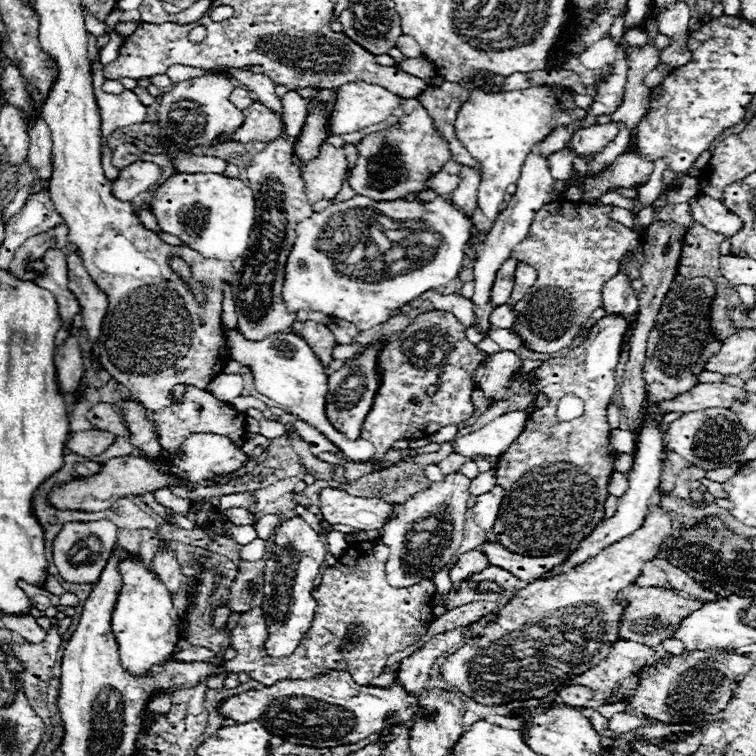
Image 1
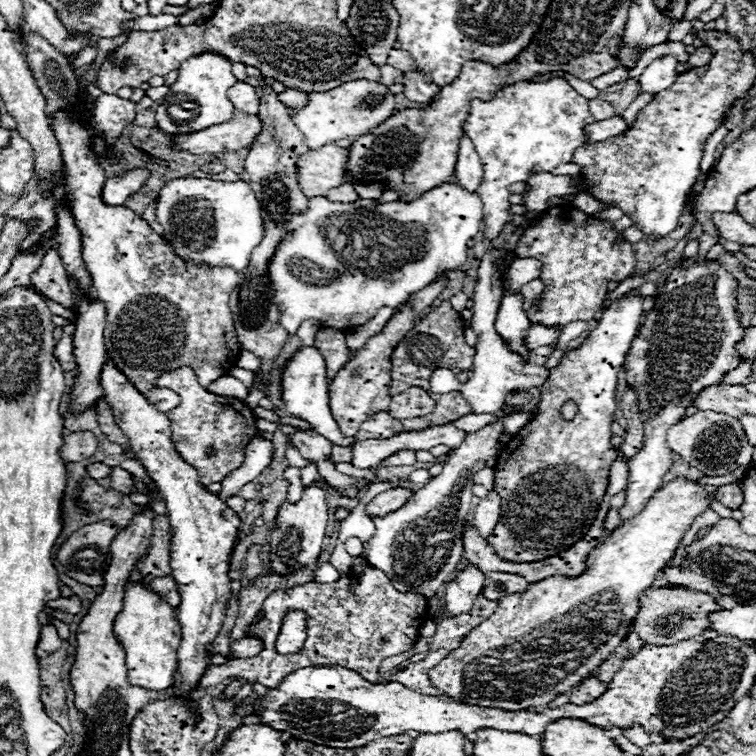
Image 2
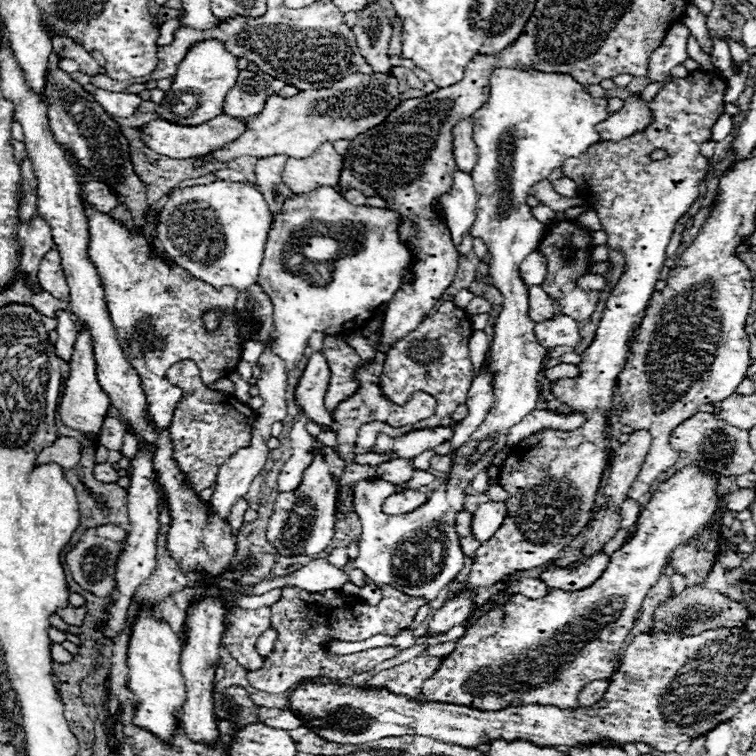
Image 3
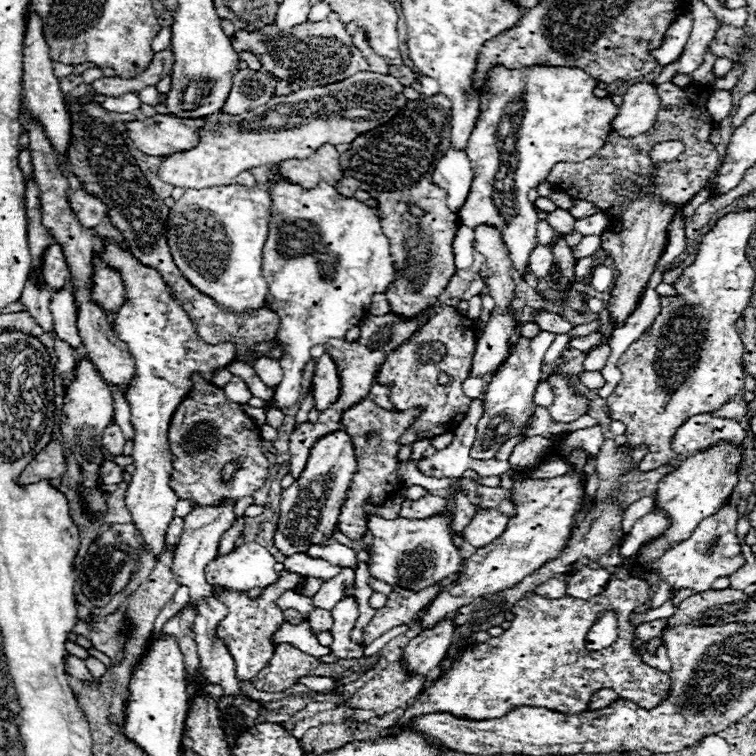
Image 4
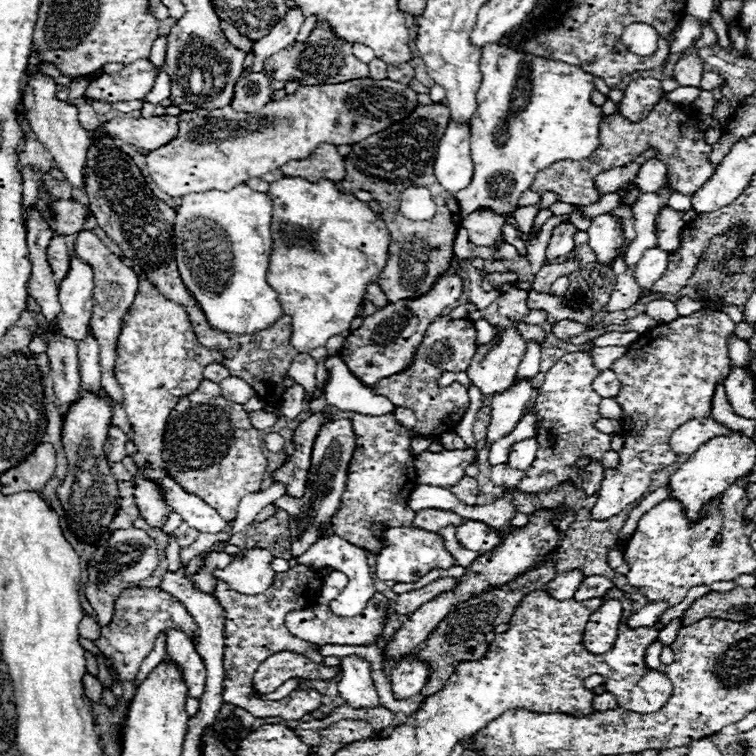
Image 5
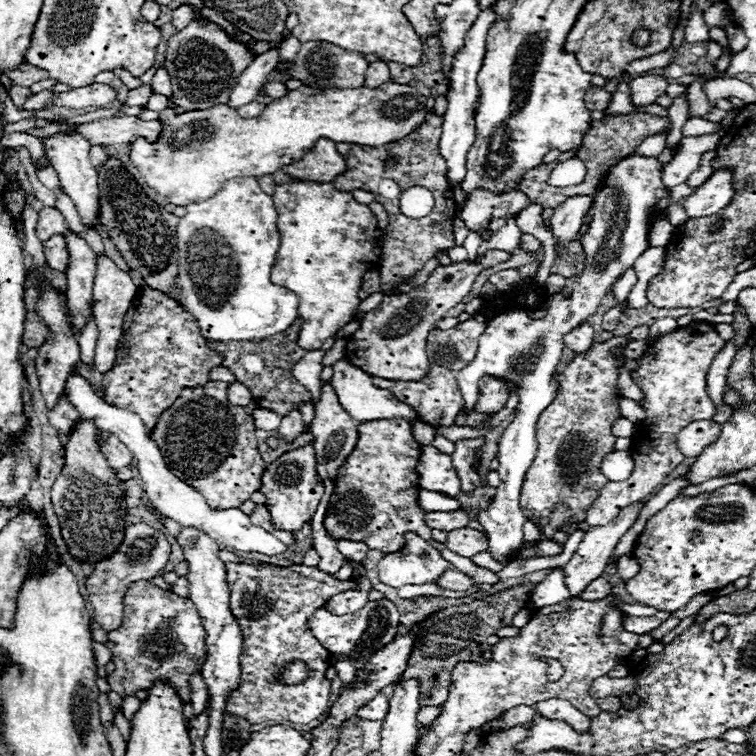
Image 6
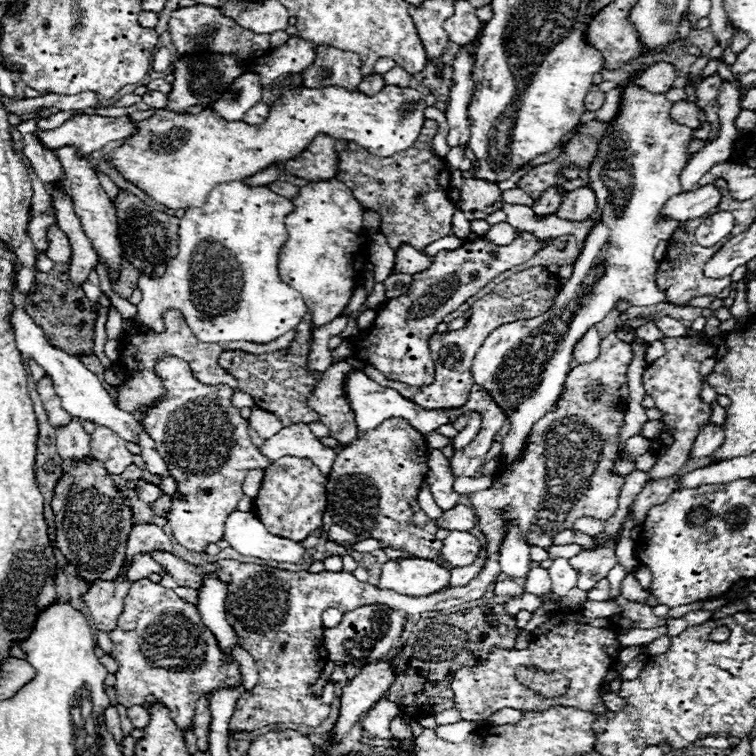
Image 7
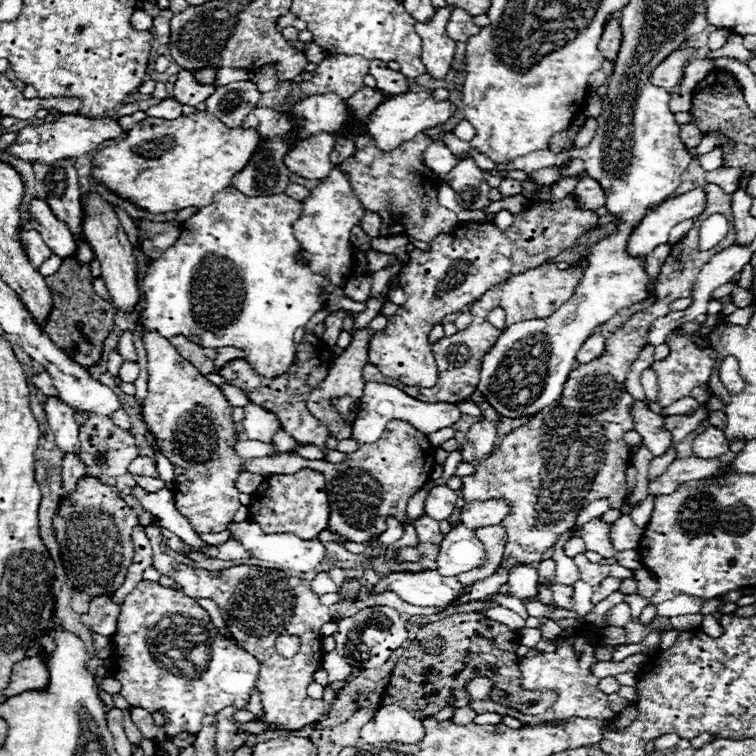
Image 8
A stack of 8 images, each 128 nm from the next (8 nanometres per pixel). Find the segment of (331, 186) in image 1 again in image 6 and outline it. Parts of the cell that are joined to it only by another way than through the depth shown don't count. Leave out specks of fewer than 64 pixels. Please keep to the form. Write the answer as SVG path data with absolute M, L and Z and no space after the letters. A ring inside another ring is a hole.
M318 140L314 148L298 162L282 168L288 176L298 180L314 180L314 182L332 182L338 174L346 170L346 160L336 152L332 140Z

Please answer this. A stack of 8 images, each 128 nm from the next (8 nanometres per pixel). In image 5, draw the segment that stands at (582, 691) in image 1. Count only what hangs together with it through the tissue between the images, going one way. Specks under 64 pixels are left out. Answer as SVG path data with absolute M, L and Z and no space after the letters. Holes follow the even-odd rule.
M604 692L604 694L596 694L594 696L594 710L612 710L616 708L616 698L610 694L610 692Z

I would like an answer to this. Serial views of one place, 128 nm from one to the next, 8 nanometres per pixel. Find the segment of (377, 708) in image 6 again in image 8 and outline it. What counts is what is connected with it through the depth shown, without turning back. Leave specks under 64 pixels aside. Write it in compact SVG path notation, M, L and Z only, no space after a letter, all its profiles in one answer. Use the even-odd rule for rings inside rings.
M382 706L380 710L376 710L374 720L362 726L360 732L360 738L366 744L380 744L380 742L414 744L422 740L422 736L424 736L422 722L400 706Z

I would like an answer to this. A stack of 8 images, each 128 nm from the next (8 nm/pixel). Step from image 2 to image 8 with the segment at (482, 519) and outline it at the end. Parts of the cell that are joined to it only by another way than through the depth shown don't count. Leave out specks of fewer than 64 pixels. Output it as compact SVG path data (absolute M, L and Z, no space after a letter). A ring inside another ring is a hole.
M456 524L440 542L436 562L438 574L442 576L458 576L462 572L470 572L484 562L484 544L476 538L474 530L466 528L464 524Z

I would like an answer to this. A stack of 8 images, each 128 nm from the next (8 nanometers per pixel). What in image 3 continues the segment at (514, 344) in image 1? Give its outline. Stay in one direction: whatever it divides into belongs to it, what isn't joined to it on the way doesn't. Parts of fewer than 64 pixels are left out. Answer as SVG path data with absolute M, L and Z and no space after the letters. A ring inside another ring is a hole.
M558 315L548 322L535 324L534 334L538 342L545 348L553 348L558 345L574 348L580 344L578 324L566 315Z

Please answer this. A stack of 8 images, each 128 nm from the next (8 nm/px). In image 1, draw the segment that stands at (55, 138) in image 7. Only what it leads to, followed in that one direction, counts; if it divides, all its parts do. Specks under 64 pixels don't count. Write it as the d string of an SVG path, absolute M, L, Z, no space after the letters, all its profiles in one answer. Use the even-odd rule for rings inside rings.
M254 102L250 108L244 110L244 122L242 128L238 128L234 134L230 134L224 142L268 142L274 140L282 130L282 120L278 114L270 112L260 102Z

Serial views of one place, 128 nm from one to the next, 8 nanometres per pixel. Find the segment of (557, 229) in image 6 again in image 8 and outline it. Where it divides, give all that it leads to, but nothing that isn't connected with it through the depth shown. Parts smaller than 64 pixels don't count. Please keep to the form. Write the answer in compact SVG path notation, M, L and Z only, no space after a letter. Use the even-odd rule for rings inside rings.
M588 174L574 188L574 196L576 196L580 208L598 210L600 206L606 204L606 192L604 192L604 188L596 180L592 180Z

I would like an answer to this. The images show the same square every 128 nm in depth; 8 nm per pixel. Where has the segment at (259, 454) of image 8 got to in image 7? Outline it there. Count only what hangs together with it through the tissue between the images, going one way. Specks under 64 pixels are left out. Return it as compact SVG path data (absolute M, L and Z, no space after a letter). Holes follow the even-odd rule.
M294 424L290 428L282 428L276 436L272 436L260 446L260 452L272 462L282 456L310 458L326 478L336 458L336 450L320 444L306 424Z

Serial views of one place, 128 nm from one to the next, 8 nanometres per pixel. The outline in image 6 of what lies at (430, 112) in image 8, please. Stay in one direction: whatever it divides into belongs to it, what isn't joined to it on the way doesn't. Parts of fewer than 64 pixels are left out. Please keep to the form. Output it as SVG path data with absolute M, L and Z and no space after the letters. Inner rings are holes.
M386 82L374 90L370 88L298 88L290 90L286 96L274 100L264 108L258 118L240 118L228 106L216 106L198 112L174 114L172 108L160 112L158 120L162 122L162 136L154 144L148 140L134 140L130 144L130 160L156 194L164 196L170 204L186 206L192 202L202 202L214 196L226 180L242 178L242 176L264 176L280 170L286 164L300 160L306 152L312 150L318 138L330 138L334 142L362 144L362 146L382 146L388 142L396 142L414 132L428 112L426 96L422 96L416 88Z

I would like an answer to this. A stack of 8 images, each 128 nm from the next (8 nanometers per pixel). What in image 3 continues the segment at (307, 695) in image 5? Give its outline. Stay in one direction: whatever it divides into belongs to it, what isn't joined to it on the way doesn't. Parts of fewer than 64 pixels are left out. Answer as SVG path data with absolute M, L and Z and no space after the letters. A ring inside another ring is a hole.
M228 608L224 620L222 646L236 658L244 670L258 670L264 664L264 656L256 652L256 642L262 632L270 628L270 608L242 610Z

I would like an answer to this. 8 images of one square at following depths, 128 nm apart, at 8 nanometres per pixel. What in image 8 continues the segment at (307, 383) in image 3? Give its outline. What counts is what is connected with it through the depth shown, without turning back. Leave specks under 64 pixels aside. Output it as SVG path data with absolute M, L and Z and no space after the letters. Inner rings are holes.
M366 382L362 396L362 410L356 418L352 438L360 444L372 444L380 438L380 434L384 432L384 428L390 420L404 420L404 422L412 424L414 428L418 428L422 434L432 434L432 432L438 432L440 428L452 426L454 422L458 422L458 418L460 418L460 410L456 404L446 404L446 402L428 404L428 402L410 398L406 392L402 392L390 384Z

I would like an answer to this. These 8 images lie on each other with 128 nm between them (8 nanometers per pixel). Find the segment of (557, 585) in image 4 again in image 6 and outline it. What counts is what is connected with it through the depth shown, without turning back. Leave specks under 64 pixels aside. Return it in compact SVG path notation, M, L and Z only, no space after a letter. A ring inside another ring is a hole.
M640 502L626 506L610 524L606 524L606 526L594 526L594 528L584 536L584 540L580 542L580 546L578 546L578 550L574 552L572 560L564 566L564 572L566 572L566 588L570 590L572 596L580 596L580 594L584 592L584 588L590 584L590 580L596 580L596 578L602 576L602 572L606 570L606 564L608 564L608 560L610 560L612 550L616 548L616 544L620 542L620 538L628 532L628 528L636 522L636 518L638 518L642 506L644 506L644 504L640 504Z

